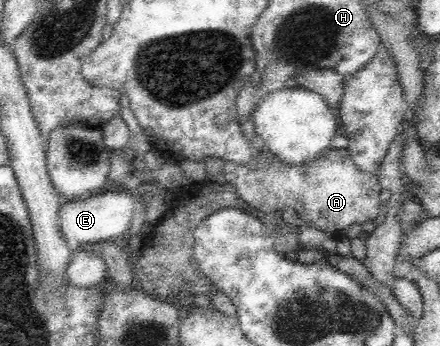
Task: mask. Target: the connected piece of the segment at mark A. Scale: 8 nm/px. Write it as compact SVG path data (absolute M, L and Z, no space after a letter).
M328 146L320 151L314 159L300 165L290 165L279 157L276 157L266 148L257 149L256 155L250 163L238 165L232 162L224 164L224 177L228 184L234 186L234 190L242 201L254 209L265 209L269 211L282 211L285 207L291 207L296 211L299 219L305 221L305 225L312 226L332 236L335 233L343 233L343 229L354 225L381 218L383 213L380 204L380 192L382 187L375 174L366 174L358 169L354 160L348 154L347 149L334 149Z

